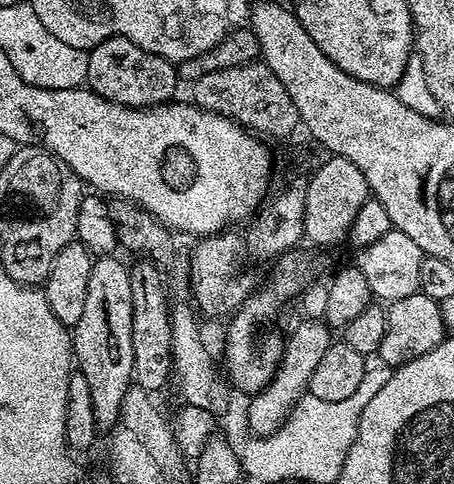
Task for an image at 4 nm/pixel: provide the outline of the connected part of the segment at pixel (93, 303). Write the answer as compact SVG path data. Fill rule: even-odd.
M99 257L91 264L89 290L81 321L73 328L73 363L89 381L93 417L101 429L120 422L121 401L133 386L133 285L128 264L119 257Z

